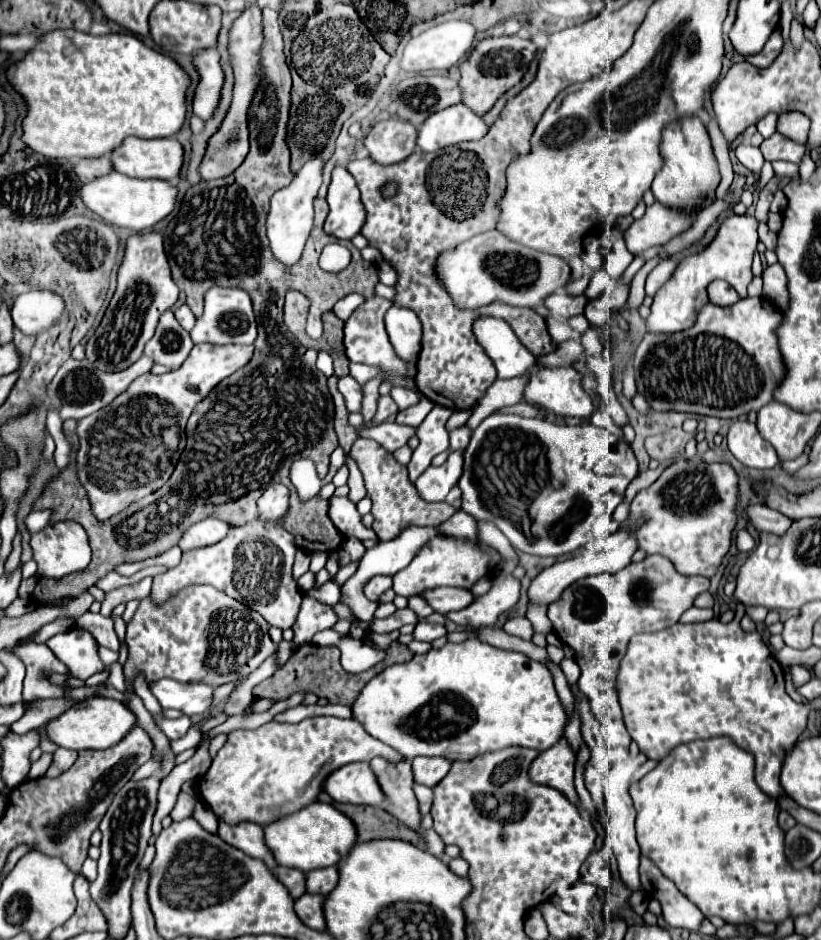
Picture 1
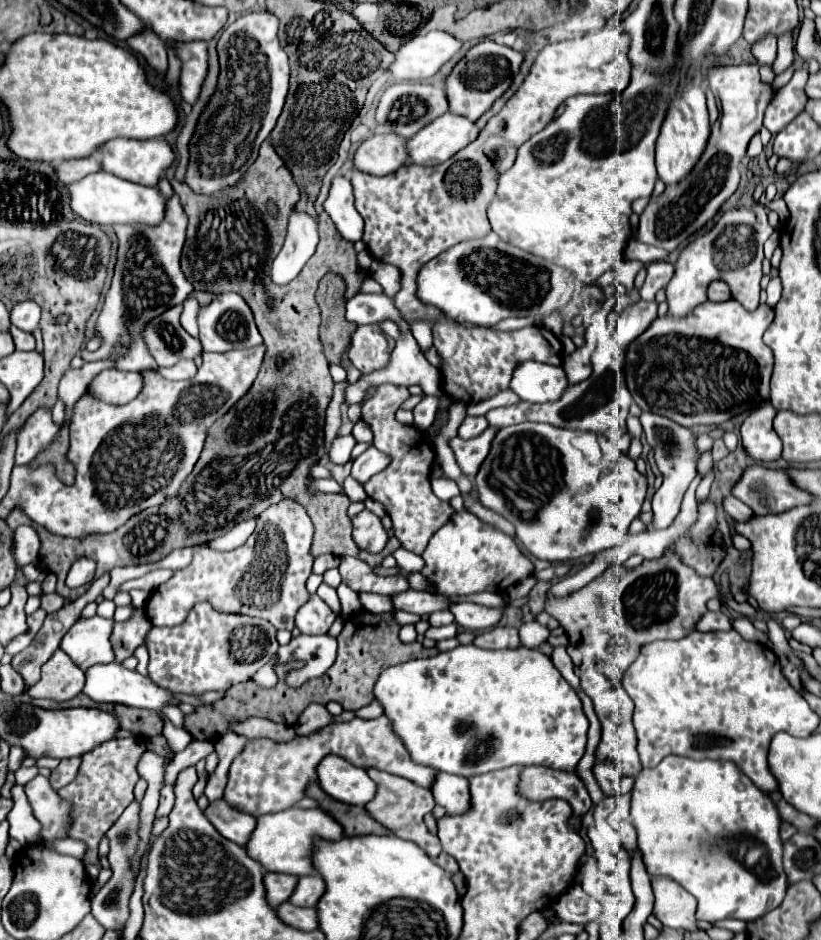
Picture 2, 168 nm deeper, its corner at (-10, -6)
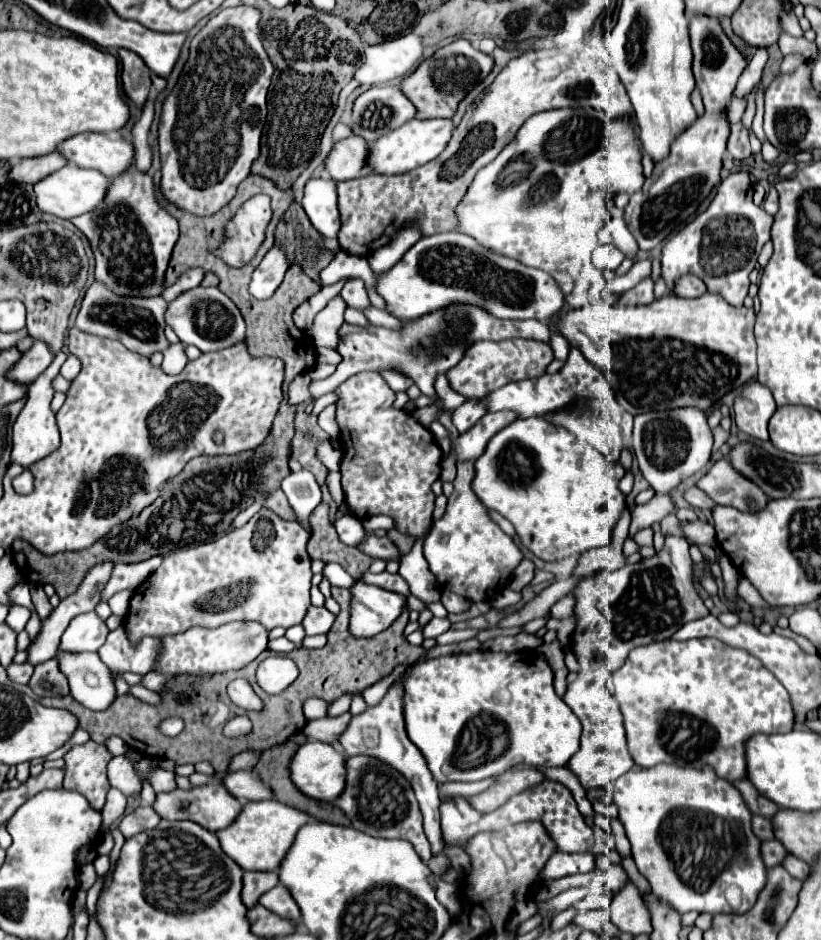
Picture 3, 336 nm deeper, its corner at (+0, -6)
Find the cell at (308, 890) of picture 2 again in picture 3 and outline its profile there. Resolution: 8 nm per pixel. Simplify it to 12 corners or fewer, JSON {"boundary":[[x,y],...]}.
{"boundary":[[284,885],[264,893],[260,903],[280,917],[300,921],[300,909]]}

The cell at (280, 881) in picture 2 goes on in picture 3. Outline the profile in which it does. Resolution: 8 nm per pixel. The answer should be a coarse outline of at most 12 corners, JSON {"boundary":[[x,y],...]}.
{"boundary":[[278,871],[244,873],[242,901],[250,909],[280,883]]}

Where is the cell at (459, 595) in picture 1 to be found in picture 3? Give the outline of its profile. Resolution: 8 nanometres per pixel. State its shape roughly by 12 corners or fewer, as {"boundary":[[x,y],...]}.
{"boundary":[[374,585],[352,587],[350,633],[372,637],[406,607]]}

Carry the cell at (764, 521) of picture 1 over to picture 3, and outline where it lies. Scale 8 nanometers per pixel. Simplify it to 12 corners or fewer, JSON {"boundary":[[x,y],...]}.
{"boundary":[[698,487],[684,493],[686,501],[698,509],[716,507],[714,499],[710,499]]}

